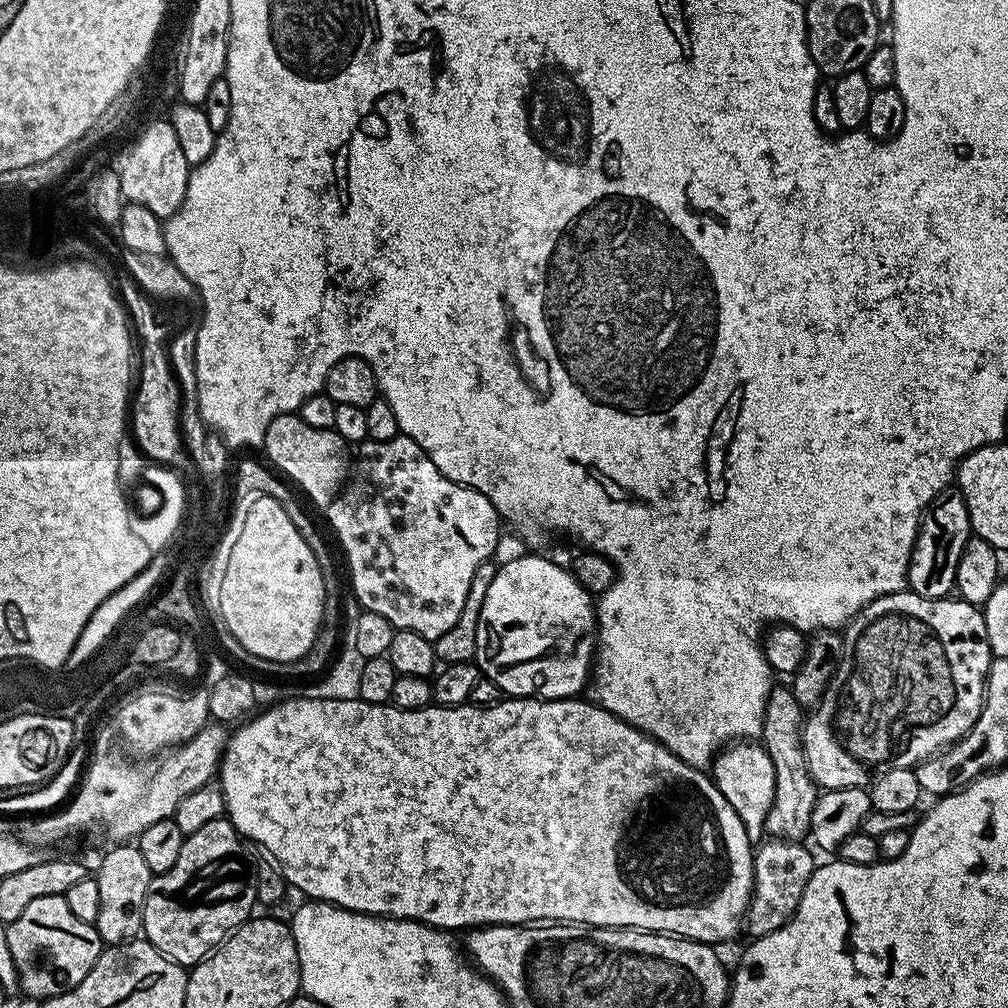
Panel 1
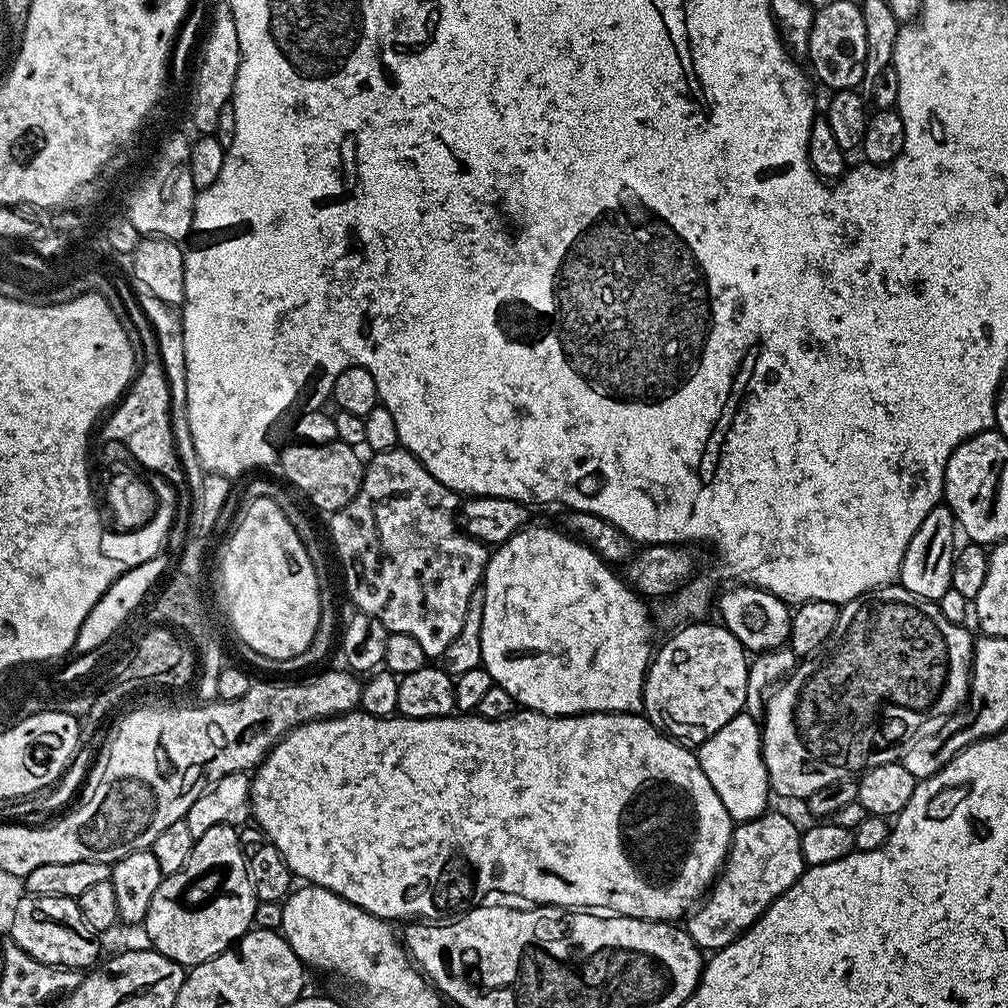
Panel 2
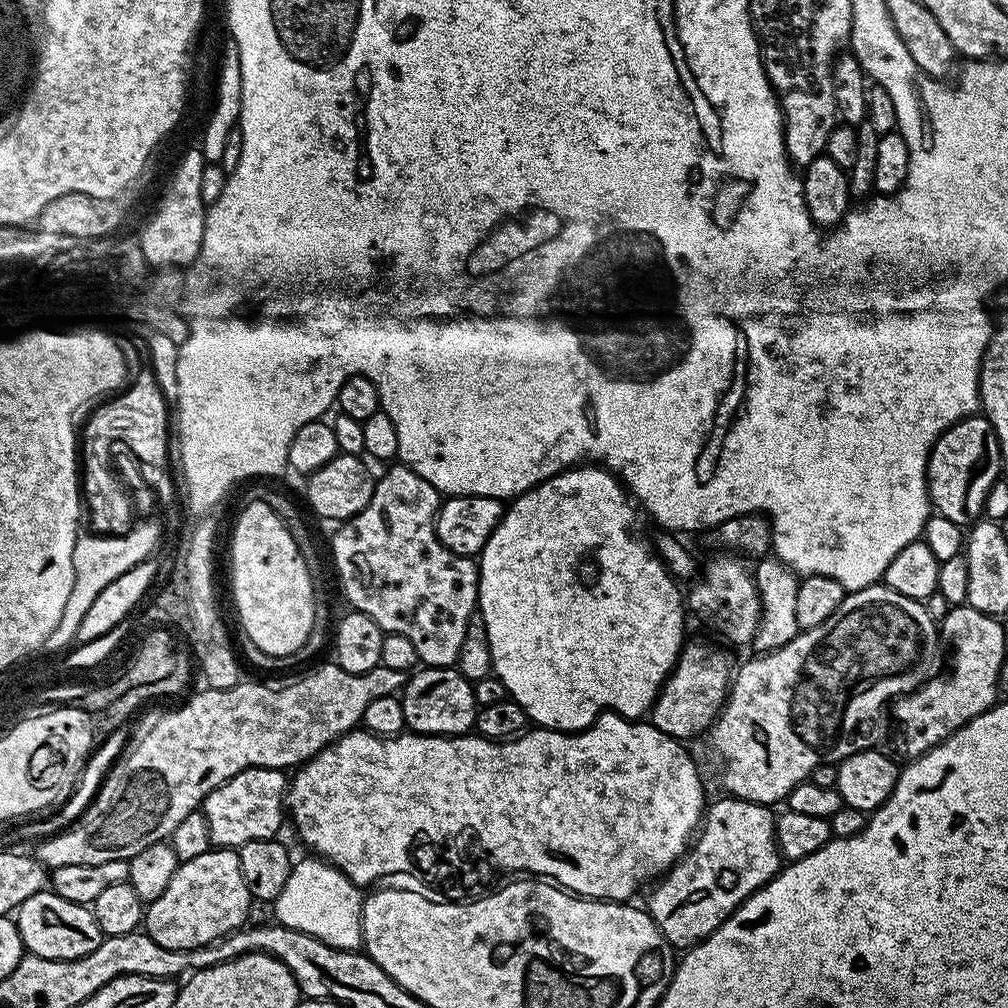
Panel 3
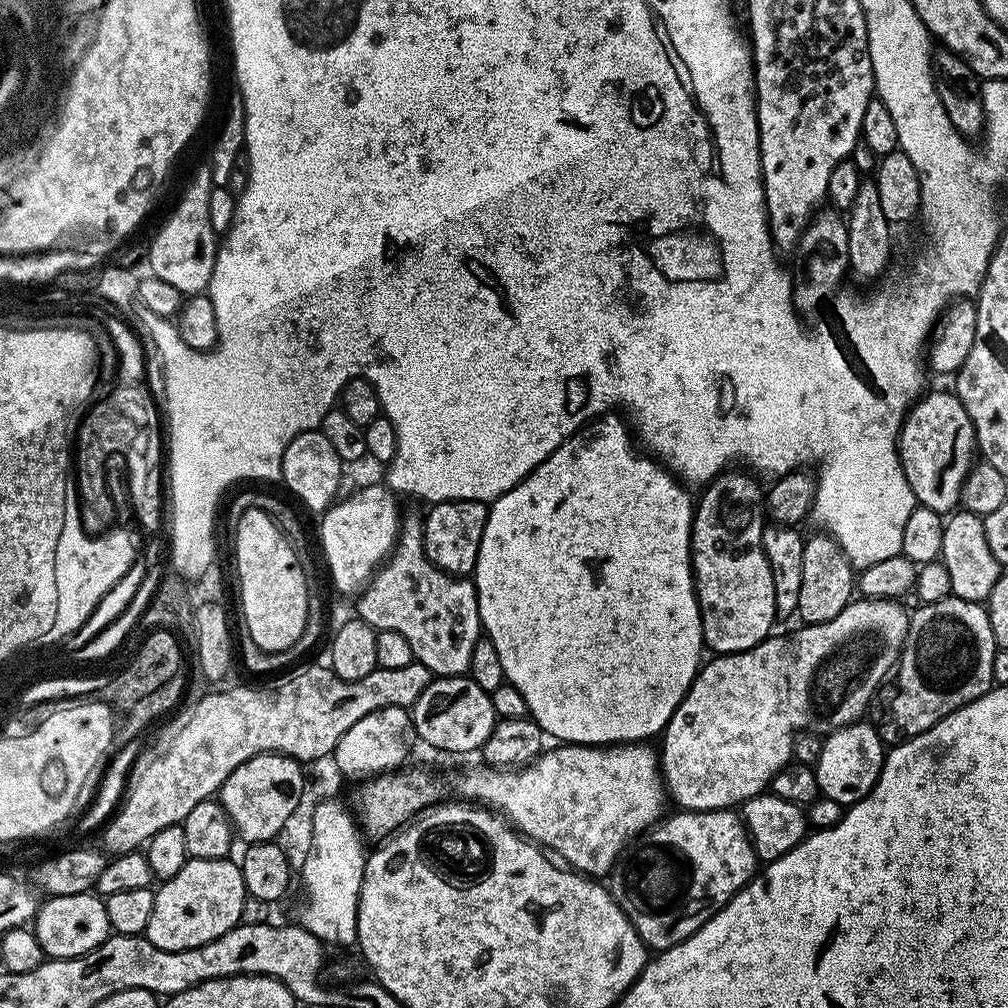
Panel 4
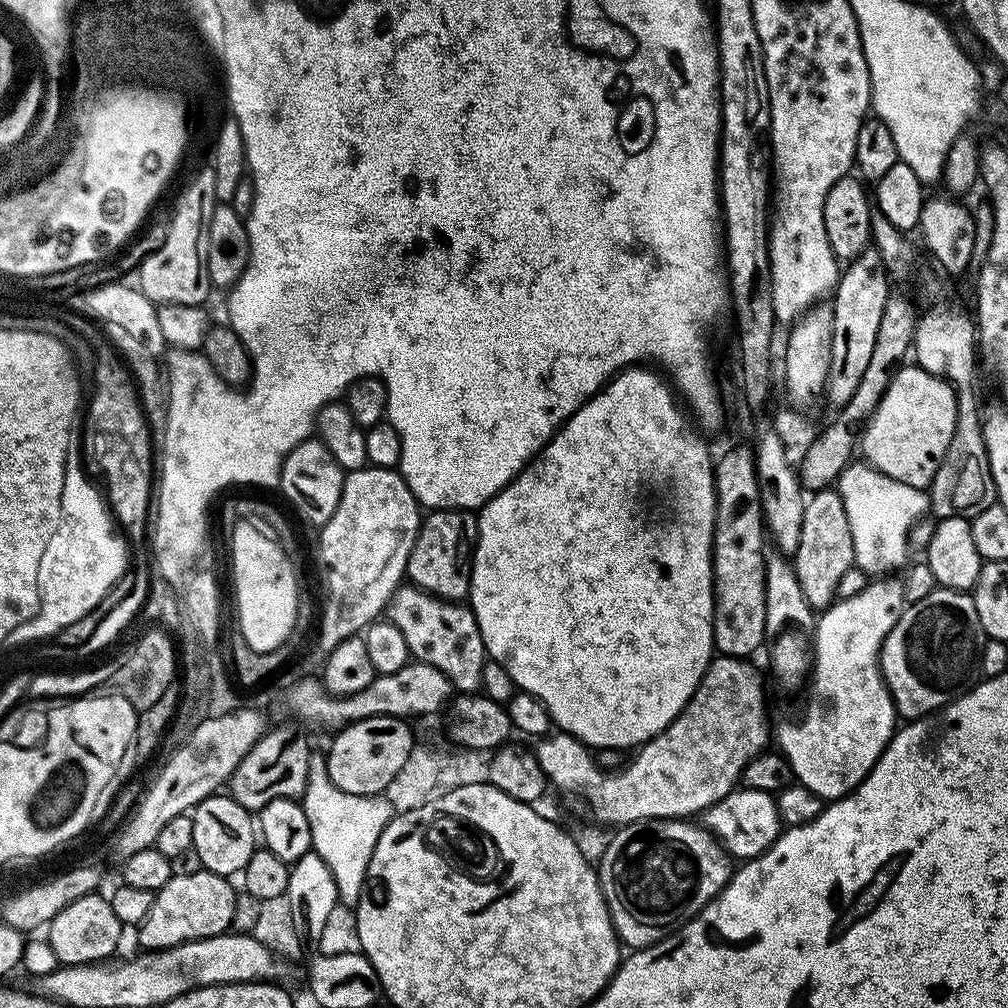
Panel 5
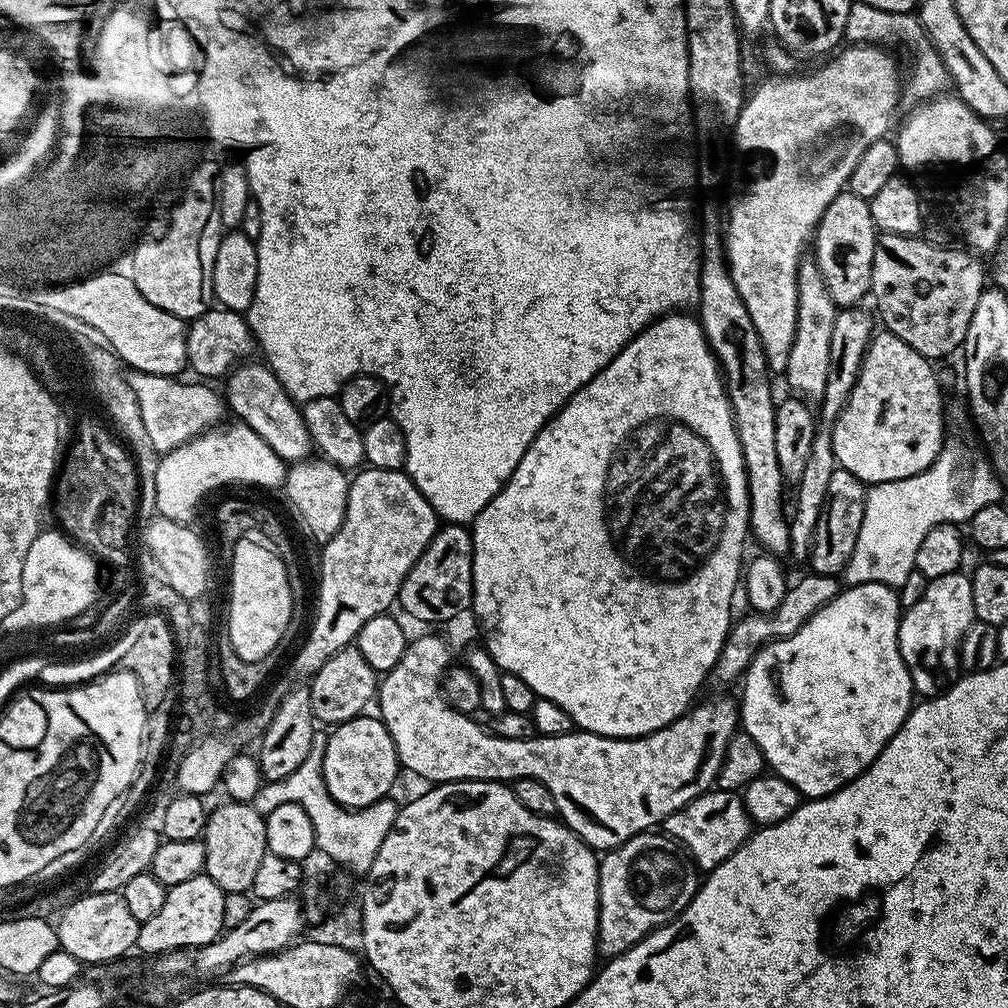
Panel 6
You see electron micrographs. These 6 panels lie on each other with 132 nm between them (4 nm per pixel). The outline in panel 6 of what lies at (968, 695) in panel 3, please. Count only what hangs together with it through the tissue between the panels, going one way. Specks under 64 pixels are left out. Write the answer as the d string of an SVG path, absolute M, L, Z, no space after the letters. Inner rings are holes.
M963 571L929 580L922 598L914 606L903 609L898 630L898 646L908 667L913 689L921 697L939 696L957 679L961 671L960 640L966 630L970 630L975 619L972 578Z

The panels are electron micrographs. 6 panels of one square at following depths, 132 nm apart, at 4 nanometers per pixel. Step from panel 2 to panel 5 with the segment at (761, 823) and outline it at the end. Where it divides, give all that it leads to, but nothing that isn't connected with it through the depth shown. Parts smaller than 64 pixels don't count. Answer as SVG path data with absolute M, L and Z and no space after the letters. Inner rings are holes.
M684 818L639 820L617 827L616 837L605 846L598 863L600 888L621 945L628 947L629 944L629 949L635 950L665 940L695 918L728 885L734 871L733 861L707 828L692 823L696 822Z

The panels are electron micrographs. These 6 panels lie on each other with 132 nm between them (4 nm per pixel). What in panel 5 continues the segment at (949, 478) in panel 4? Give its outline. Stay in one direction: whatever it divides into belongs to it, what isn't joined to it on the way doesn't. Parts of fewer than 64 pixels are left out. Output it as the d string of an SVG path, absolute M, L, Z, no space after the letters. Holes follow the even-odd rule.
M897 367L889 382L889 386L878 402L877 409L862 429L859 437L859 451L864 451L863 459L877 468L882 474L894 478L911 488L928 490L932 479L938 472L942 460L950 447L950 440L954 435L956 422L956 393L957 389L937 373L928 373L924 368Z

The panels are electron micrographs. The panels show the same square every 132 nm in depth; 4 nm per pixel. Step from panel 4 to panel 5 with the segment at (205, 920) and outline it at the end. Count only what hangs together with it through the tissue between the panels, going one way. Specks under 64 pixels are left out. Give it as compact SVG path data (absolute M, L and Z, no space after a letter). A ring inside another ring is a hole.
M195 870L174 874L166 886L152 897L150 914L138 926L141 949L163 950L189 944L192 940L205 940L227 932L232 926L237 889L232 889L233 881L227 876L213 872Z

